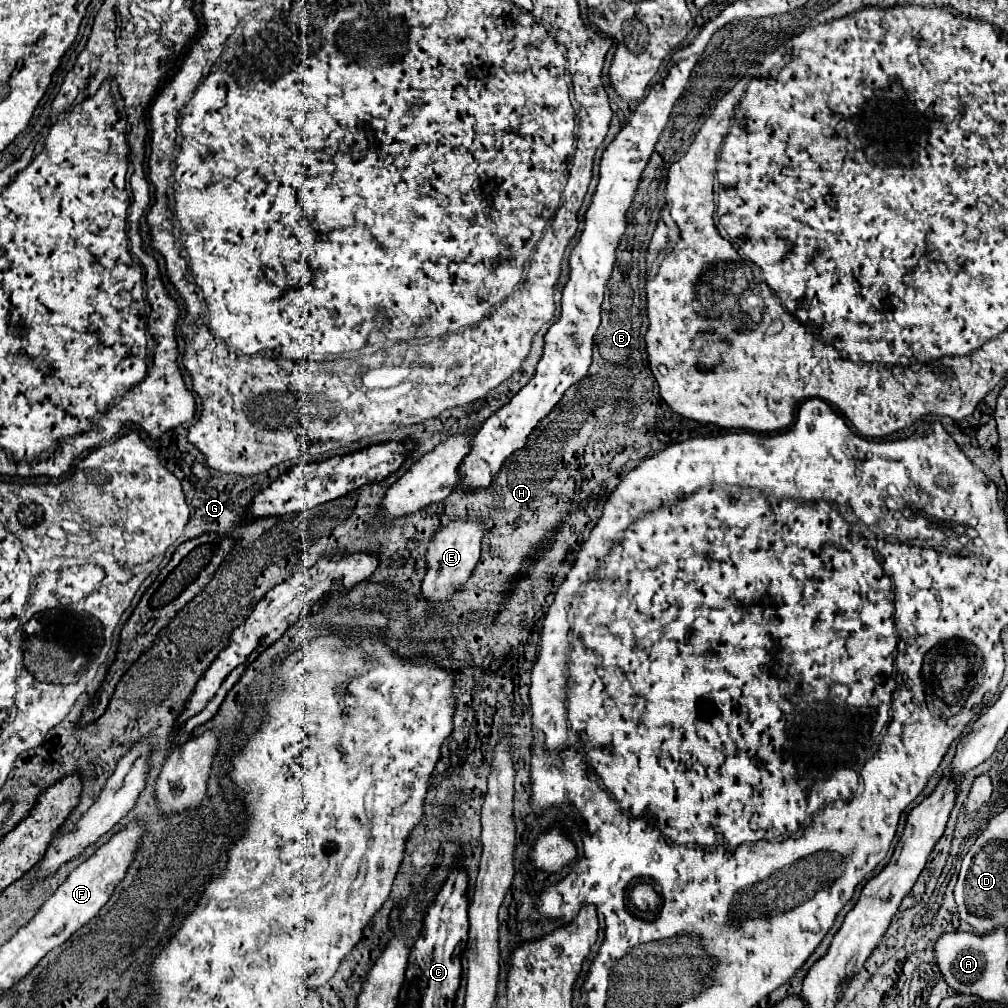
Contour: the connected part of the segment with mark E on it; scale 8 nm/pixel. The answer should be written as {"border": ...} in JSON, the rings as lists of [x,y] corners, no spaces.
{"border":[[[456,518],[448,522],[446,526],[440,526],[426,550],[426,576],[422,580],[422,592],[430,606],[434,606],[440,600],[446,600],[450,594],[458,592],[460,586],[470,578],[478,558],[480,558],[480,544],[486,534],[484,522],[478,520],[462,520]]]}

